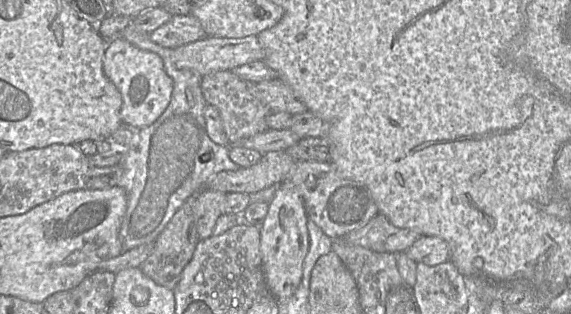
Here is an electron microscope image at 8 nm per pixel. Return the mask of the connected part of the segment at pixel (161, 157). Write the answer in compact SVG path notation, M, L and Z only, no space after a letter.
M131 22L119 34L134 46L158 54L163 60L166 73L173 81L173 91L166 110L154 123L138 130L139 144L137 147L120 151L122 152L120 164L123 174L117 186L122 187L126 192L127 209L121 222L119 237L123 251L128 251L140 245L155 242L181 206L201 191L210 179L223 171L236 171L240 166L230 160L227 145L214 143L207 134L204 118L207 102L201 89L202 76L200 73L194 69L177 68L172 60L173 49L154 43L149 34L135 30Z

